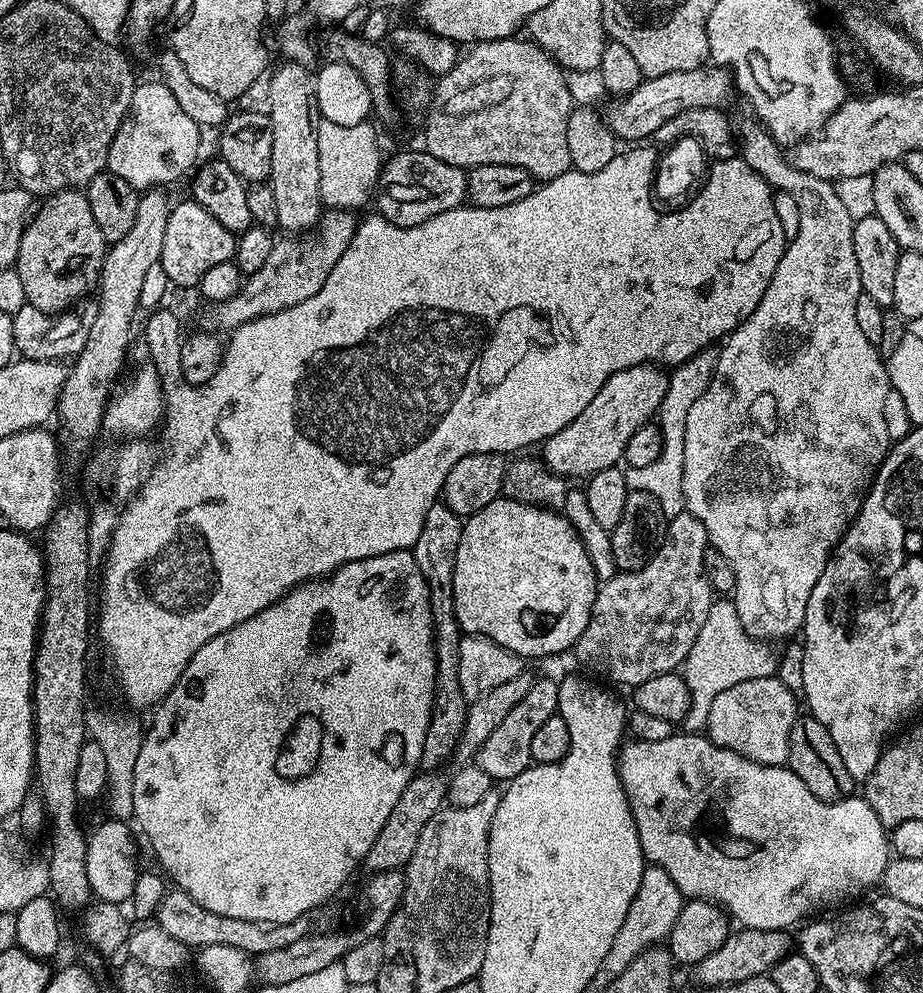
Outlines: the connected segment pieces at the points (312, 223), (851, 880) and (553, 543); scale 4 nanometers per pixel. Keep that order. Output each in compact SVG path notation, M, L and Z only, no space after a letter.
M295 62L273 67L268 80L268 108L274 130L274 159L270 162L270 186L278 209L278 225L288 234L304 234L316 227L322 215L320 199L320 167L318 166L318 126L322 117L318 110L316 81L305 65Z
M674 734L670 738L662 738L662 742L629 739L621 743L616 757L616 769L636 823L645 861L649 865L666 870L674 886L678 886L678 890L685 898L711 900L713 904L724 909L735 923L737 920L740 928L774 930L775 932L791 929L791 924L799 925L823 913L820 911L830 907L831 904L840 904L843 900L848 900L851 896L874 887L875 884L877 887L884 879L884 871L890 859L890 836L884 823L878 818L878 814L874 814L868 801L859 795L853 794L833 804L827 804L814 798L814 794L806 790L806 782L802 782L802 778L798 778L798 774L794 774L791 768L759 764L734 750L712 743L704 734Z
M501 498L464 520L462 542L458 542L458 558L454 562L454 614L461 633L485 636L525 658L556 656L567 648L569 651L586 630L597 587L582 538L559 511Z

